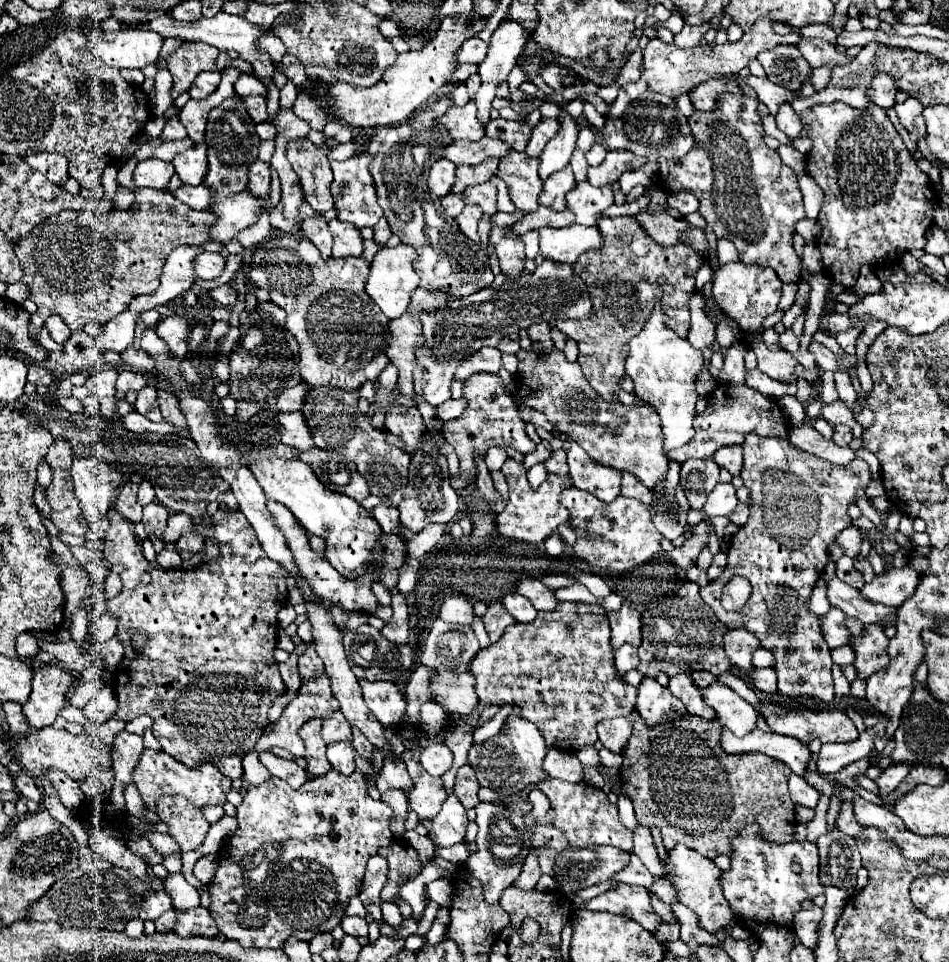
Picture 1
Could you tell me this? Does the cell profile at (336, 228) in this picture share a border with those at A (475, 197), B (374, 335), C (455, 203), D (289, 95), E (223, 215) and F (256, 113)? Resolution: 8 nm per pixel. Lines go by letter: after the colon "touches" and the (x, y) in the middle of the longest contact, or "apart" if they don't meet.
A: apart
B: touches (345, 257)
C: apart
D: apart
E: apart
F: apart

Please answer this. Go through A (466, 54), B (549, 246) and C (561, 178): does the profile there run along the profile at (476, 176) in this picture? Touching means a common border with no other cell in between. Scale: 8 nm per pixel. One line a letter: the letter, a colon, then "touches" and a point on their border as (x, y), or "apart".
A: apart
B: apart
C: apart

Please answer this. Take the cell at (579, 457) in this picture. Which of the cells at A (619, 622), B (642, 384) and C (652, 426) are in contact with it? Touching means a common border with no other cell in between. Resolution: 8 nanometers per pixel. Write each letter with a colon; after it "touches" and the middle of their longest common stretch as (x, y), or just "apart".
A: apart
B: apart
C: touches (593, 460)

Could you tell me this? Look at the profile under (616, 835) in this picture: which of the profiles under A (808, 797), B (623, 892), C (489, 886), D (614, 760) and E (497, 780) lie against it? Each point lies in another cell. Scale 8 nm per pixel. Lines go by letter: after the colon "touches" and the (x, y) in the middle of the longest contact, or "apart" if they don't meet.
A: apart
B: apart
C: touches (545, 795)
D: apart
E: touches (540, 781)

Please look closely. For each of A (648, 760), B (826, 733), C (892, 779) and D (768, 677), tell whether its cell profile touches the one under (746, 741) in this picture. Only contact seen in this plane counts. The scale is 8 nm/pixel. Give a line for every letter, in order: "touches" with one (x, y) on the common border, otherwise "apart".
A: touches (752, 752)
B: touches (790, 736)
C: apart
D: apart

